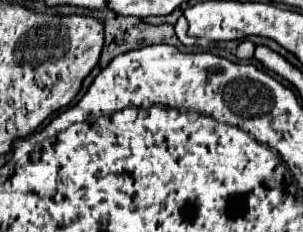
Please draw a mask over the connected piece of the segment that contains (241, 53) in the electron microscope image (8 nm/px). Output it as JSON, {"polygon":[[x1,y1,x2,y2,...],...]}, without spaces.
{"polygon":[[245,39,238,45,235,55,240,60,250,59,253,57,254,51,254,43,248,39]]}

